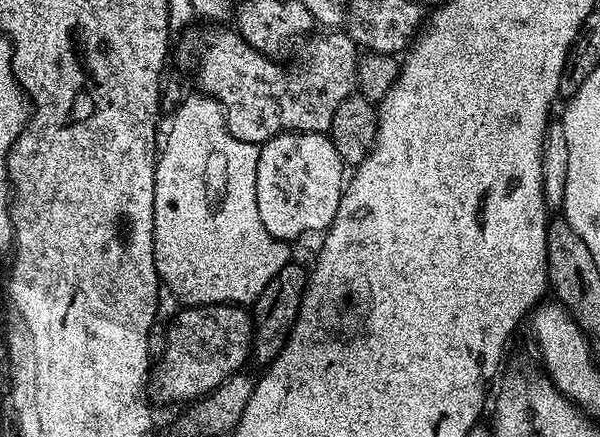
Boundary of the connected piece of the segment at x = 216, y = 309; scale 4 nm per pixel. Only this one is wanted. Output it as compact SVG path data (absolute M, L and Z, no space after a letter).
M200 304L186 306L174 316L174 325L166 332L166 353L157 357L148 381L155 401L170 404L173 400L194 402L215 392L235 372L243 371L245 360L252 356L254 321L241 304Z

